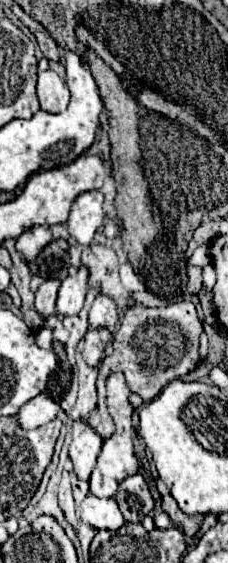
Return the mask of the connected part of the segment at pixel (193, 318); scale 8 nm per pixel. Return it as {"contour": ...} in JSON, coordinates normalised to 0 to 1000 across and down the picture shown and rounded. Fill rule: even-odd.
{"contour":[[[833,535],[763,538],[746,545],[702,549],[649,549],[623,542],[570,545],[526,574],[526,584],[500,595],[491,623],[456,634],[439,659],[430,659],[430,726],[447,734],[447,751],[430,755],[430,769],[447,776],[482,776],[500,766],[500,751],[474,751],[474,730],[465,730],[465,670],[482,663],[535,659],[553,666],[570,694],[605,698],[640,716],[693,705],[693,698],[763,673],[816,666],[842,659],[868,641],[868,599],[886,591],[886,574],[860,560],[860,545]],[[491,758],[491,762],[482,762]]]}

